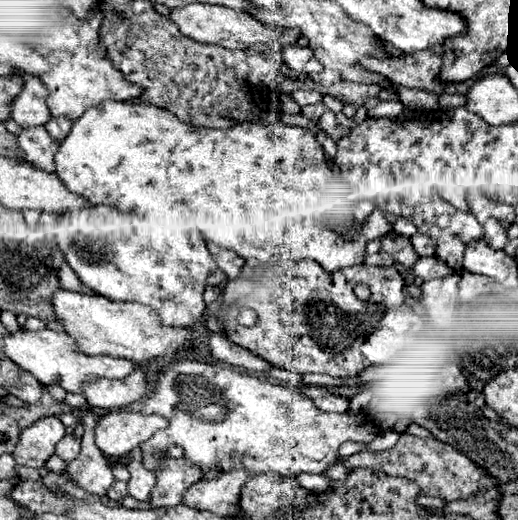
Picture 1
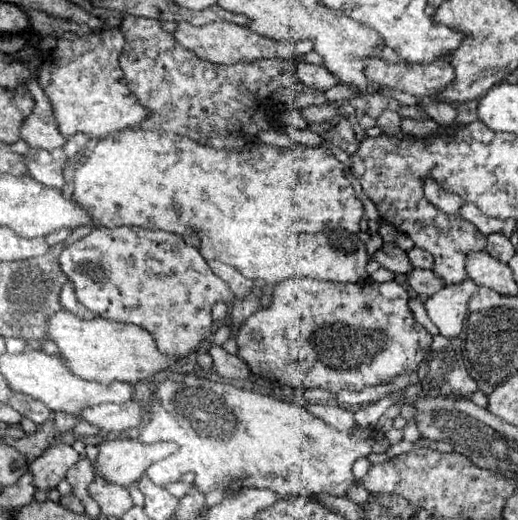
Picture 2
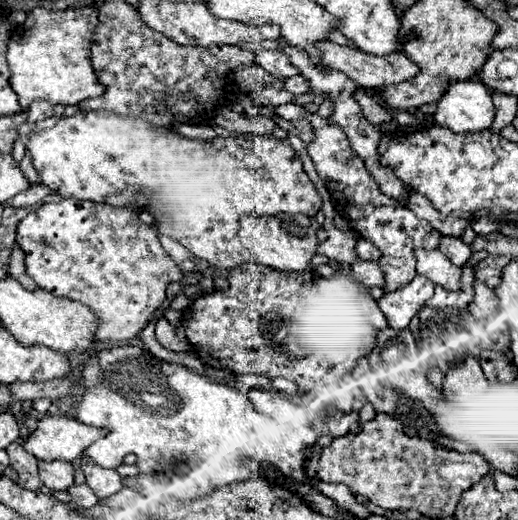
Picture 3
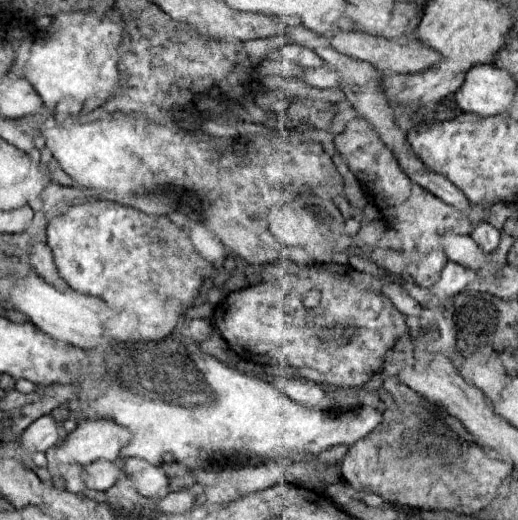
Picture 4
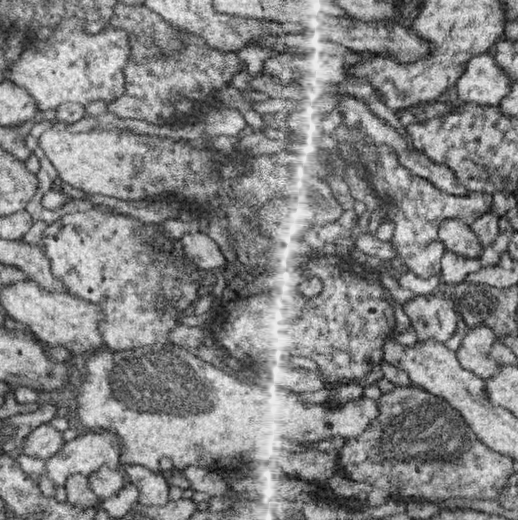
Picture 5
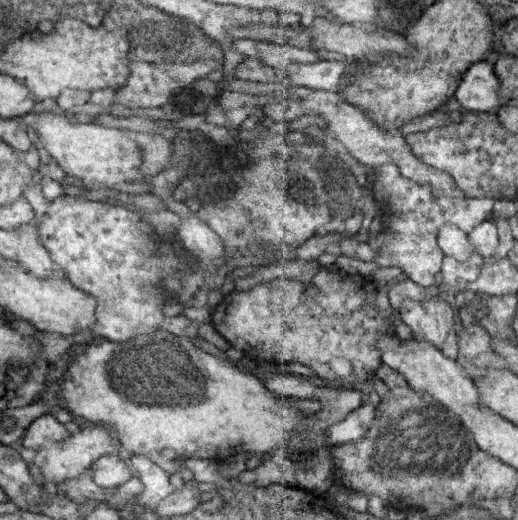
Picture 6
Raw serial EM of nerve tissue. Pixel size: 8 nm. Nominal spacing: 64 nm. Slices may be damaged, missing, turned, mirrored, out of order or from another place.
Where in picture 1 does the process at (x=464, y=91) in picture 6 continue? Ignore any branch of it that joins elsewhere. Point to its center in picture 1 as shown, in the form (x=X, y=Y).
(x=494, y=98)

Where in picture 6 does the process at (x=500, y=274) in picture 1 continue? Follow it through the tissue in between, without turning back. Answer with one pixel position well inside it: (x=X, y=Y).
(x=454, y=243)

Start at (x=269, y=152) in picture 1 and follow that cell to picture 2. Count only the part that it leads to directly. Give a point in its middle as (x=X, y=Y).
(x=246, y=206)

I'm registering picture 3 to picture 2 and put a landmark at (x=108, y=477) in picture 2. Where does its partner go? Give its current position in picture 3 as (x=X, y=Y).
(x=48, y=451)

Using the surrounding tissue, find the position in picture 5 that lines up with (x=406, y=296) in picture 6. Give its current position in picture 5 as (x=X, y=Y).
(x=406, y=287)

